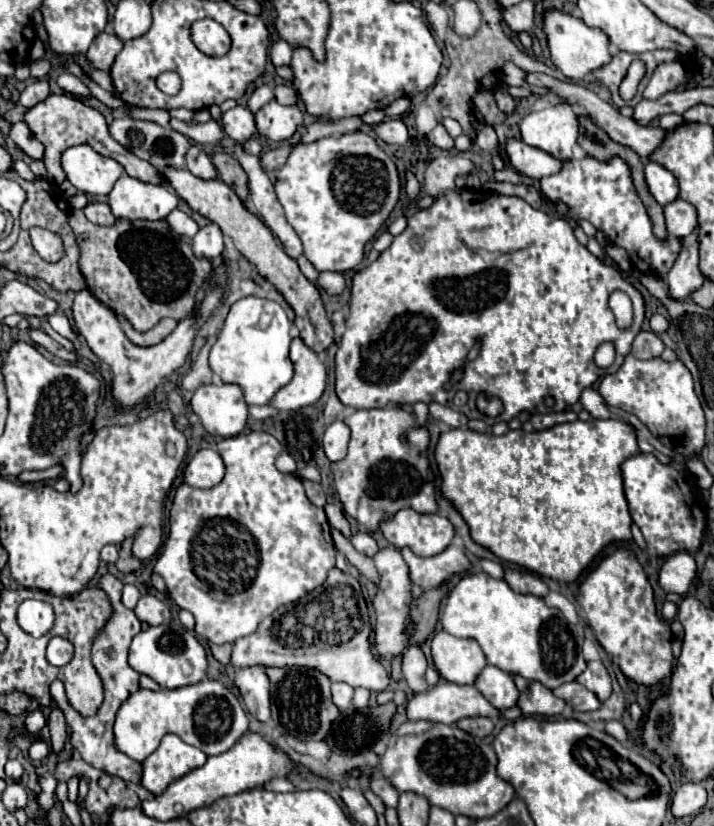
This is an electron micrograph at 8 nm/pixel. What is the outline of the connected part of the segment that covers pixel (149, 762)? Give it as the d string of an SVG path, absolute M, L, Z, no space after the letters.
M166 734L160 746L142 762L142 786L152 794L162 794L174 778L182 778L206 762L206 754L182 742L176 734Z

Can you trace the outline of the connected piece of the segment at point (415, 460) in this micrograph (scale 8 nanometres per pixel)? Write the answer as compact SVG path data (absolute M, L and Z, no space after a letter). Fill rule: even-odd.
M400 406L354 410L344 422L352 430L348 454L344 460L330 464L344 514L368 532L376 532L382 522L390 520L402 508L412 508L418 514L436 512L434 474L426 458L430 436L426 428L416 428L414 414ZM402 434L408 436L408 442L400 440Z

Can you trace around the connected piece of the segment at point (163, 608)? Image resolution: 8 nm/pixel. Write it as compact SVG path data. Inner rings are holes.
M144 594L138 600L138 606L134 608L134 612L140 622L146 622L150 626L168 624L171 621L170 605L152 594Z

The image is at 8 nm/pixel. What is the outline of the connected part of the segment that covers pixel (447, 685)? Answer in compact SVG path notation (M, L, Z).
M448 680L438 682L424 694L414 694L408 700L406 710L410 720L430 720L430 722L442 722L442 724L456 724L460 718L472 718L472 716L502 718L502 712L494 708L474 686L458 686Z

